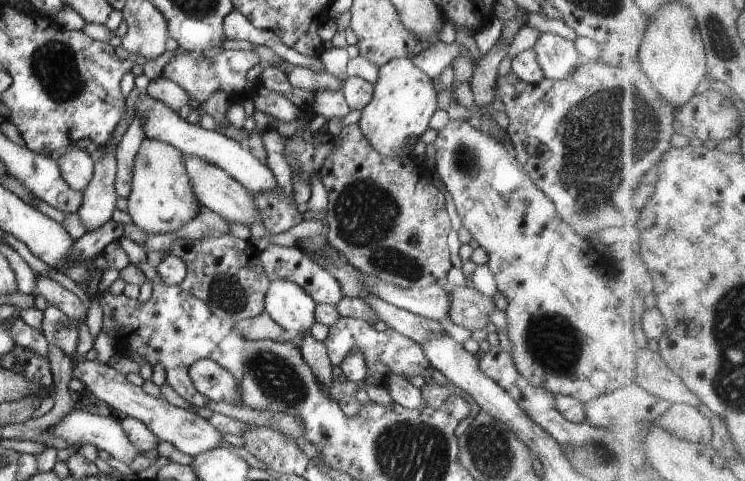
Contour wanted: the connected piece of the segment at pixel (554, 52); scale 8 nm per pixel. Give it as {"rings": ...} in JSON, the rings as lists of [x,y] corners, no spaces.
{"rings":[[[542,33],[533,48],[545,78],[564,80],[585,62],[574,42],[556,34]]]}

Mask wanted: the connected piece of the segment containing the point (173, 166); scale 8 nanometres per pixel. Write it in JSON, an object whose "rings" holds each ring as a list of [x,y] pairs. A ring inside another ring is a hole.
{"rings":[[[145,139],[136,156],[132,175],[126,210],[140,230],[148,234],[172,234],[200,214],[201,204],[192,191],[184,156],[174,146],[157,139]]]}

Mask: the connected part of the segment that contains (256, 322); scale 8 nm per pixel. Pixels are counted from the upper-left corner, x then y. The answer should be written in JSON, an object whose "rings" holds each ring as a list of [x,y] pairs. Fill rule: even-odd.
{"rings":[[[265,311],[256,317],[236,321],[233,327],[246,340],[288,340],[288,332],[278,326]]]}

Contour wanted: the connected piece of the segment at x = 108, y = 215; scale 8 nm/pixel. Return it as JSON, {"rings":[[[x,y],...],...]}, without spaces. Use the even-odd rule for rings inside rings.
{"rings":[[[110,140],[101,149],[104,150],[104,156],[100,158],[100,162],[94,164],[94,178],[90,180],[90,184],[82,192],[82,206],[78,208],[77,213],[88,232],[98,230],[100,226],[104,226],[108,220],[112,219],[118,200],[115,190],[116,142]]]}

